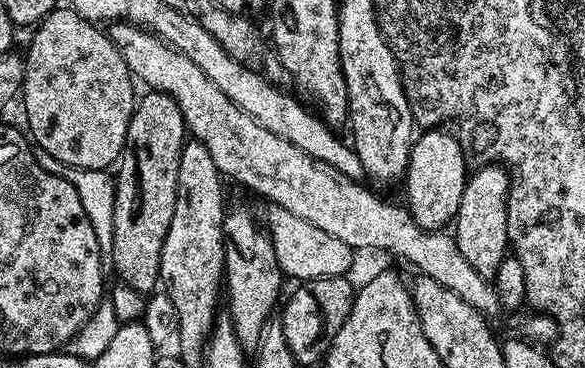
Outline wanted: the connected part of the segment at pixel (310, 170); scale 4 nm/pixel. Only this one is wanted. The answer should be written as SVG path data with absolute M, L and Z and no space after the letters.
M113 22L107 28L113 44L121 51L123 62L127 62L130 76L141 80L146 85L146 89L154 92L166 92L179 106L179 110L185 119L185 126L188 135L192 139L198 140L211 154L211 159L215 161L215 166L221 171L222 177L238 180L245 188L250 188L253 192L258 192L261 196L266 196L269 204L283 206L283 210L291 210L303 222L311 222L311 226L319 226L319 230L327 230L334 238L347 242L354 250L361 248L382 248L385 252L390 252L393 256L402 256L409 264L417 267L416 271L427 278L435 278L439 286L447 286L447 290L455 290L463 302L471 302L475 310L479 310L484 316L496 317L496 312L502 311L501 297L494 285L486 277L479 274L463 254L459 254L459 246L452 235L448 236L445 230L423 230L415 222L415 218L410 214L408 207L397 204L384 204L375 193L372 187L364 188L364 183L347 178L339 174L331 166L303 154L299 146L291 146L287 138L279 138L279 134L271 134L271 130L263 130L251 114L239 110L191 58L187 58L179 50L175 50L170 44L153 35L152 32L136 25L124 22Z

